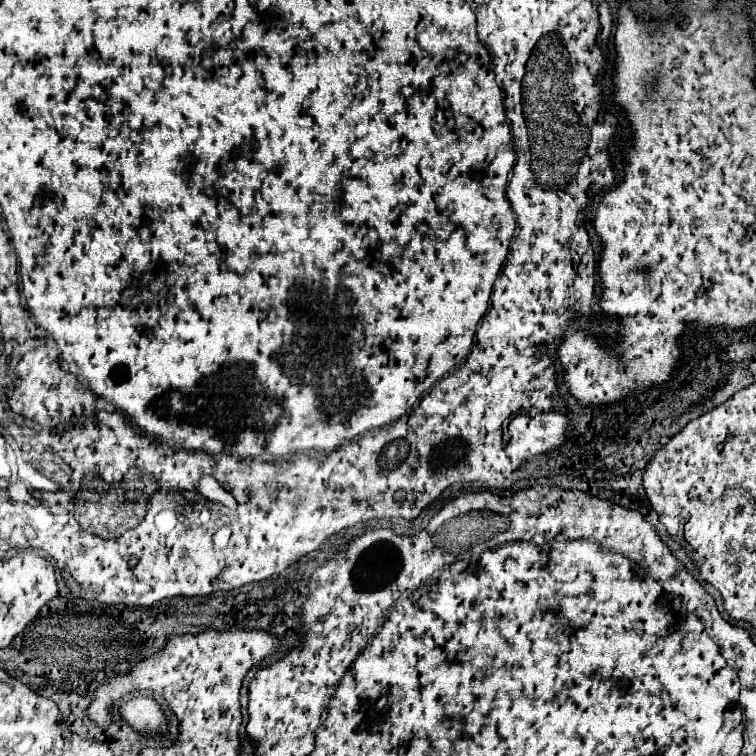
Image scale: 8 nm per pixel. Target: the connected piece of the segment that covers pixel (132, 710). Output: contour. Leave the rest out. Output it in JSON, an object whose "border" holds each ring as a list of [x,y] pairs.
{"border":[[[134,697],[120,707],[120,715],[138,731],[146,733],[166,731],[166,717],[154,699]]]}

